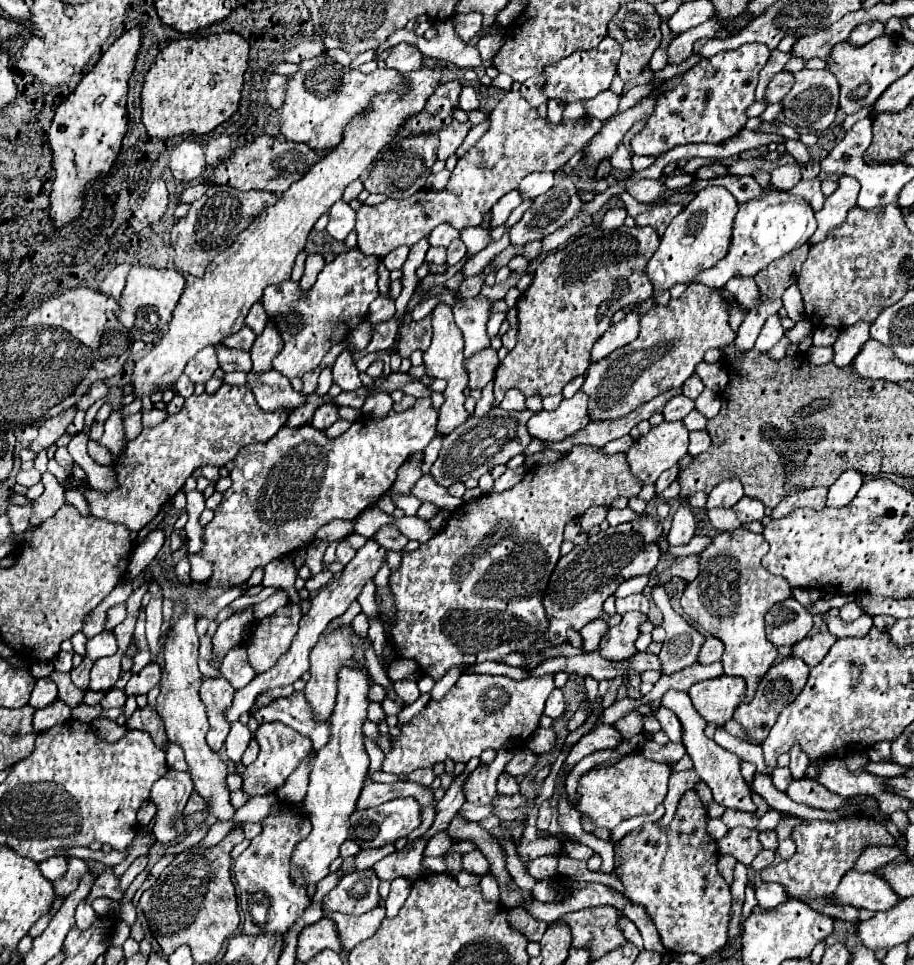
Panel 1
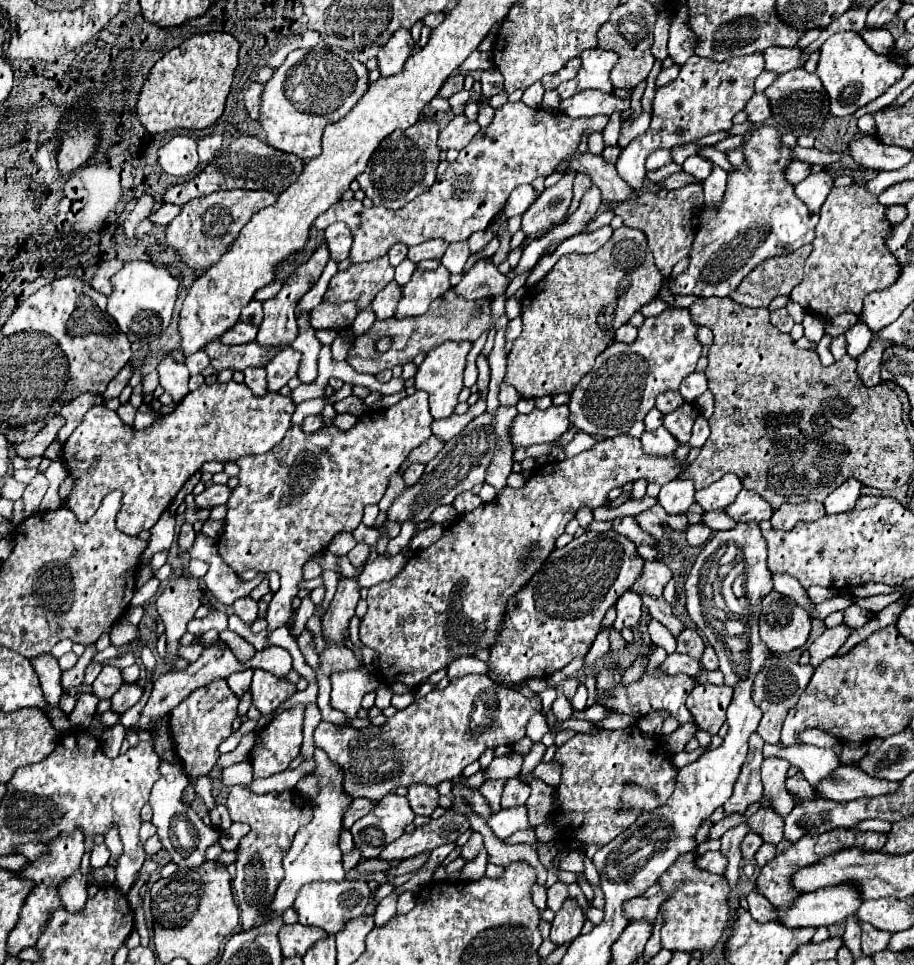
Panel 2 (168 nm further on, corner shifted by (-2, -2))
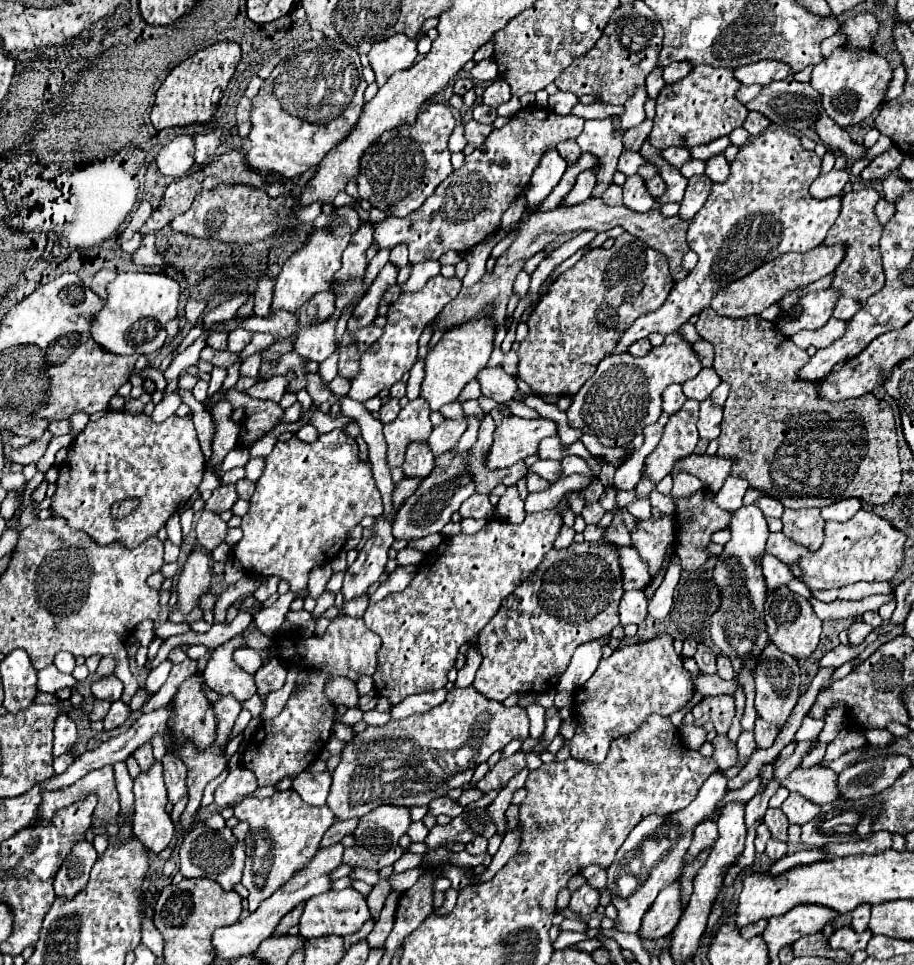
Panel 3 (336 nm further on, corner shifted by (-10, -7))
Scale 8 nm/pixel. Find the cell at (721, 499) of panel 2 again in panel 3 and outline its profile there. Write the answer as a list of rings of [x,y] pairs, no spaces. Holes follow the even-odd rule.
[[[729,475],[723,483],[723,487],[719,489],[719,493],[715,495],[715,503],[725,509],[725,511],[737,511],[741,505],[743,505],[743,495],[747,491],[749,483],[745,479],[739,479],[739,477],[733,477]]]

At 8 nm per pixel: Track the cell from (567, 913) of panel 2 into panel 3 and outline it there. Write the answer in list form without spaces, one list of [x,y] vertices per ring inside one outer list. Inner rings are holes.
[[[585,883],[583,887],[579,887],[577,891],[573,891],[573,897],[571,897],[571,903],[569,903],[569,909],[581,917],[589,917],[597,905],[599,905],[599,889],[591,887],[589,883]]]

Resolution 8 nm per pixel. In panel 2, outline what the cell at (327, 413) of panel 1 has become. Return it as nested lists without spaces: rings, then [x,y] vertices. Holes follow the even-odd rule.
[[[321,414],[307,416],[307,418],[303,420],[303,430],[305,430],[307,434],[313,434],[313,432],[323,430],[323,428],[325,428],[325,422],[323,422],[323,416],[321,416]]]

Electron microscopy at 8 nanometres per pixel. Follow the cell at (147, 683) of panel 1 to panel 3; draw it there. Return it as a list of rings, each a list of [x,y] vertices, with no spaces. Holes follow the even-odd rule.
[[[115,701],[115,703],[111,705],[111,709],[109,709],[109,713],[107,713],[105,719],[103,719],[103,729],[109,731],[109,729],[115,729],[115,727],[123,725],[123,723],[127,721],[129,713],[131,713],[129,705],[125,705],[123,701]]]

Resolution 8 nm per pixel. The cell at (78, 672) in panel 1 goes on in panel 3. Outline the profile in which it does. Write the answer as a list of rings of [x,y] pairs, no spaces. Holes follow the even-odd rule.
[[[105,655],[97,667],[97,677],[109,677],[115,671],[115,659],[113,655]]]

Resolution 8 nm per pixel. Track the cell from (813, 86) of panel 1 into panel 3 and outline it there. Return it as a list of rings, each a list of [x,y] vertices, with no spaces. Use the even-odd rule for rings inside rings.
[[[789,75],[789,79],[781,79],[775,83],[769,83],[761,89],[761,93],[749,101],[745,105],[749,111],[759,111],[761,115],[765,115],[771,123],[793,131],[793,133],[803,133],[807,129],[811,129],[817,121],[817,117],[823,113],[821,107],[821,95],[809,85],[809,83],[799,83],[793,79],[793,75]]]

